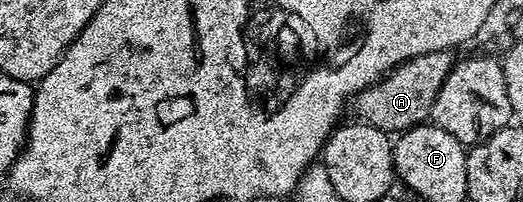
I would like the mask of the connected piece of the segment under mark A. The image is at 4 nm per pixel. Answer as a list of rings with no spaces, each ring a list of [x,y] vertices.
[[[451,49],[431,51],[415,59],[405,61],[400,67],[388,74],[380,83],[370,85],[364,93],[357,94],[355,106],[364,124],[382,129],[390,135],[400,135],[407,129],[426,124],[430,120],[435,99],[455,64],[455,53]]]

